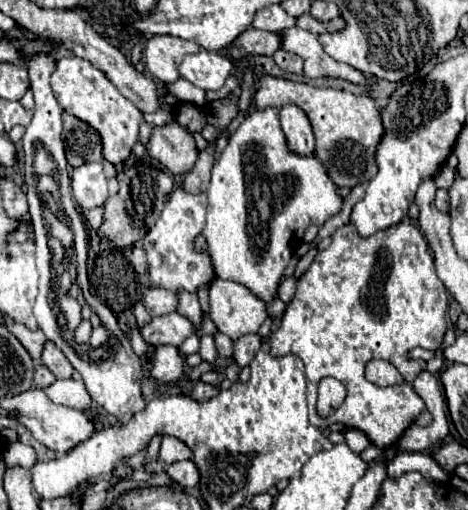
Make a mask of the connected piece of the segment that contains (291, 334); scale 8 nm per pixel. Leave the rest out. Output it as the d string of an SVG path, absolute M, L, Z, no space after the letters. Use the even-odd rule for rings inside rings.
M411 223L393 225L389 229L377 231L367 239L359 237L353 225L343 225L333 233L331 239L333 239L331 245L325 251L317 253L315 261L297 281L297 293L281 317L281 327L271 335L271 355L293 353L299 355L301 361L305 363L309 421L315 427L325 429L333 423L345 423L347 427L365 431L373 445L389 447L425 409L423 399L413 391L413 379L425 369L425 361L411 361L409 351L413 347L423 347L431 351L441 347L443 335L447 331L445 319L445 313L449 309L447 289L435 273L435 263L423 233ZM371 359L387 359L391 365L399 369L399 373L403 375L403 383L385 389L369 383L365 379L365 365ZM327 375L339 379L345 385L347 397L345 403L333 415L319 417L315 407L317 383L321 377Z

